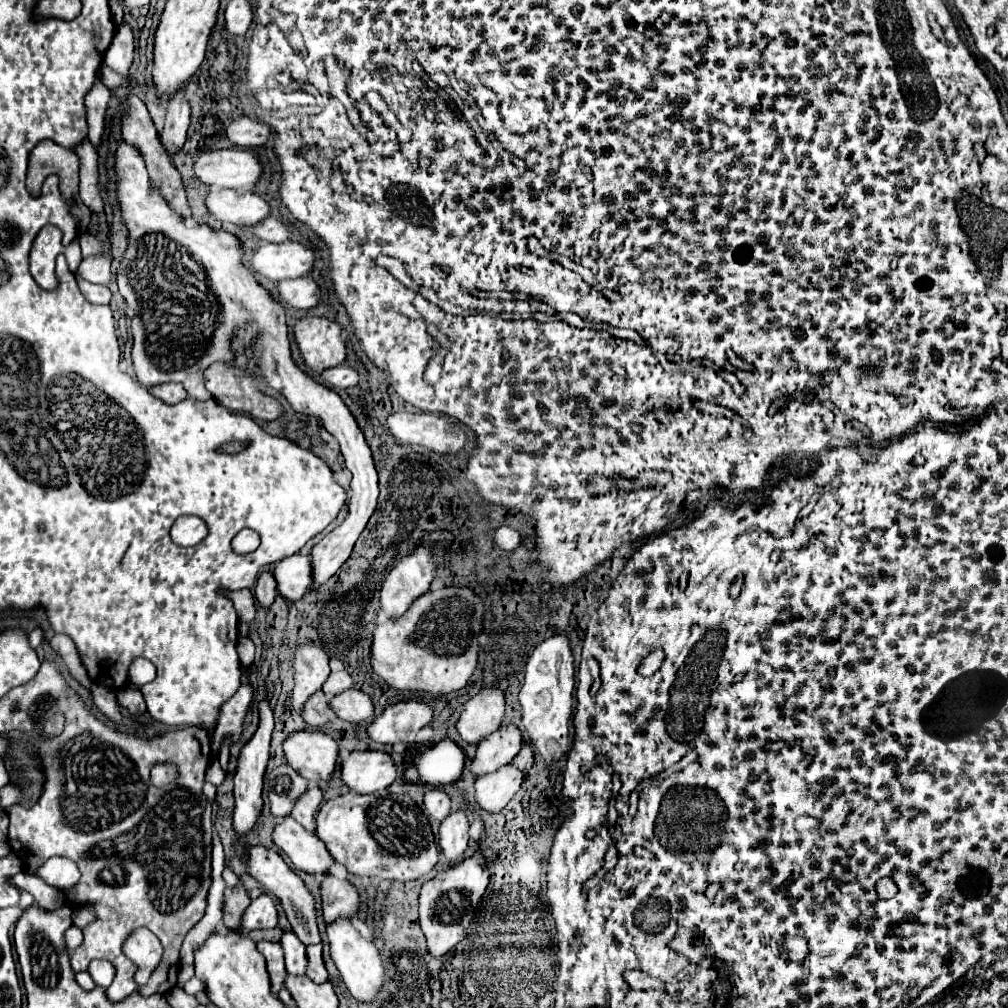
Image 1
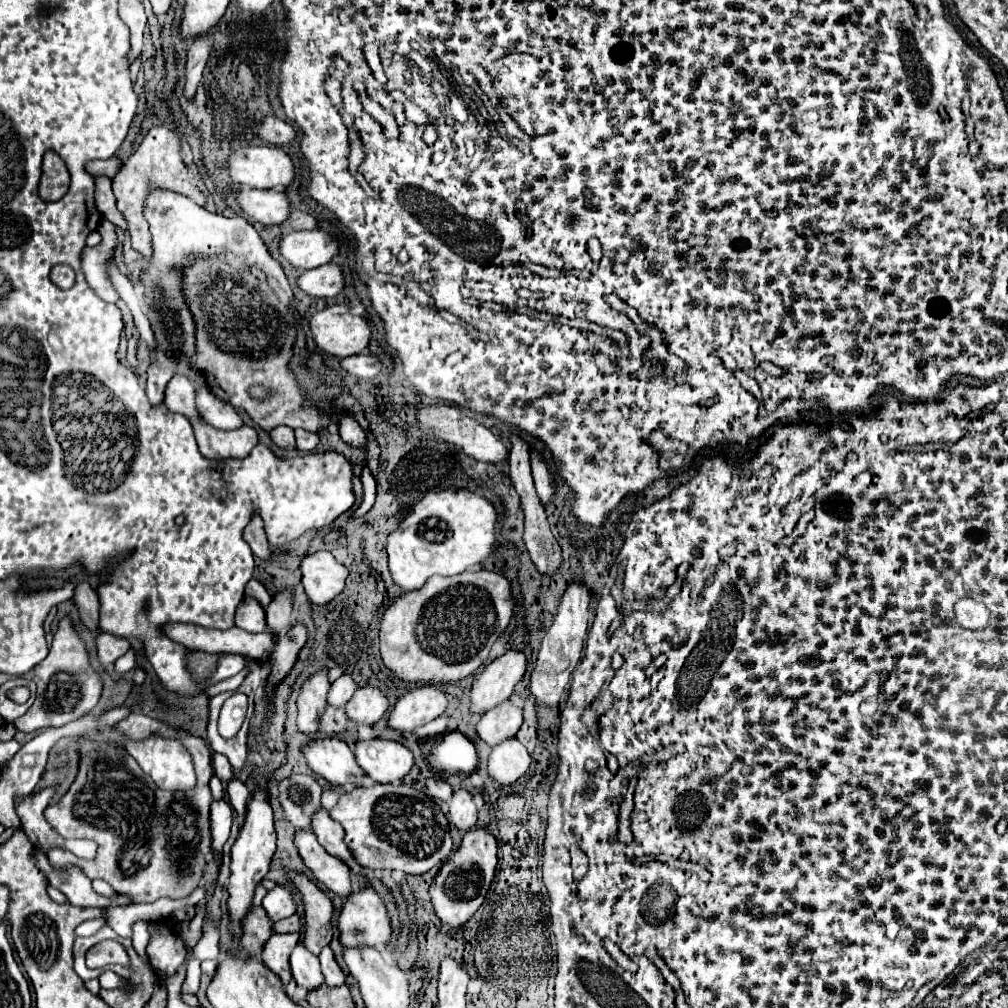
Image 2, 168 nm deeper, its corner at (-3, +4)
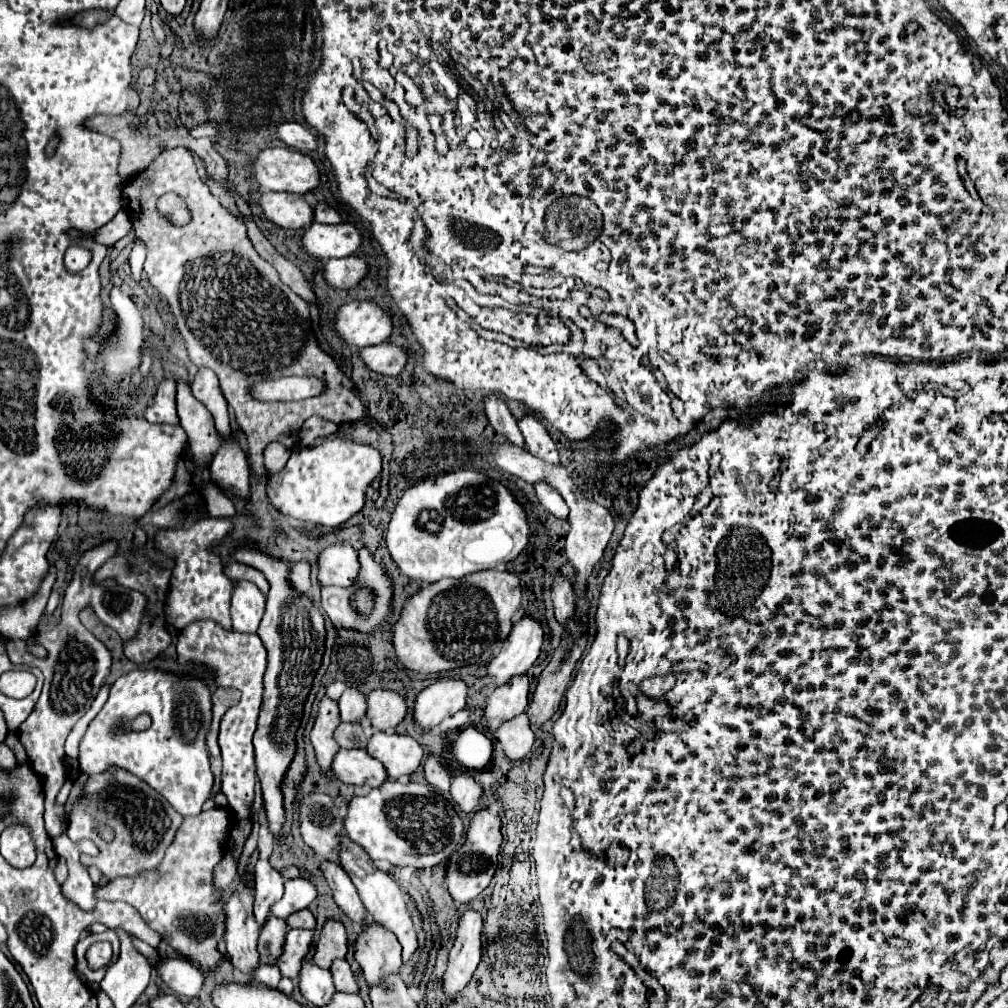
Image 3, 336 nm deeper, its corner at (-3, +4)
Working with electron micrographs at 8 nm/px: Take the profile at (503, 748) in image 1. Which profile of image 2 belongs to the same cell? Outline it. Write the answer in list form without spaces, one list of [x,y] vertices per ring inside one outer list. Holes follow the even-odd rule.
[[[508,700],[488,710],[488,714],[480,718],[476,730],[478,730],[478,736],[494,748],[504,740],[514,738],[520,726],[522,726],[522,708],[512,704],[512,700]]]

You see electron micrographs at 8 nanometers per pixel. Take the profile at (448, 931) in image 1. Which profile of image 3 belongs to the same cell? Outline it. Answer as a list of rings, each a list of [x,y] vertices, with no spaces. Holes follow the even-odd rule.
[[[488,808],[476,812],[472,818],[464,844],[450,856],[446,866],[446,890],[452,896],[456,904],[468,904],[476,896],[482,894],[482,890],[490,884],[496,866],[498,866],[498,850],[502,844],[502,832],[500,832],[500,818],[494,816]]]

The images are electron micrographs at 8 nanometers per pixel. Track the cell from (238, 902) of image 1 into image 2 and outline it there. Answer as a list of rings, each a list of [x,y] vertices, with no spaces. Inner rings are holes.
[[[254,906],[252,912],[248,914],[248,918],[244,920],[244,934],[242,934],[240,944],[250,956],[260,956],[264,942],[268,942],[268,938],[272,934],[274,934],[274,930],[272,930],[272,922],[270,922],[266,910]]]

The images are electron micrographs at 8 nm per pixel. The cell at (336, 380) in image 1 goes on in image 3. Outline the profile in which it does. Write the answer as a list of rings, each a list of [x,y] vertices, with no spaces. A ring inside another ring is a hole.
[[[380,344],[380,346],[370,346],[360,350],[358,358],[374,372],[386,374],[386,376],[396,376],[406,364],[406,356],[398,346],[392,344]]]

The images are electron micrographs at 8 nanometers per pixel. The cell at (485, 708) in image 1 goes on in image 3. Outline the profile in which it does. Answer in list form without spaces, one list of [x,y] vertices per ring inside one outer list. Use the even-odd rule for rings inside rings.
[[[526,616],[514,624],[500,654],[492,658],[486,666],[486,674],[492,678],[496,688],[528,672],[528,668],[536,662],[540,654],[542,638],[544,632],[536,620]]]

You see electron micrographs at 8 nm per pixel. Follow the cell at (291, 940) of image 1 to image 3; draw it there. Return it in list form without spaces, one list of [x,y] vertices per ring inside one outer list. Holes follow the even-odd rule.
[[[304,960],[302,968],[300,968],[300,992],[314,1006],[328,1004],[334,994],[330,970],[324,970],[324,968]]]

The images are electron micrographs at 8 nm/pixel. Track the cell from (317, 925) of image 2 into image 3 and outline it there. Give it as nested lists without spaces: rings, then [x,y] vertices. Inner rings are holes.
[[[328,918],[324,922],[320,940],[316,944],[316,952],[314,952],[314,964],[318,964],[320,968],[330,968],[334,958],[344,958],[348,952],[346,948],[346,930],[342,926],[342,922]]]

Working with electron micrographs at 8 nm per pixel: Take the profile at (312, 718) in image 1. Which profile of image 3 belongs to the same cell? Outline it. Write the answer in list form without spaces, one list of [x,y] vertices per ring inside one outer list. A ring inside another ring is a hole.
[[[340,722],[334,730],[334,740],[342,748],[356,748],[366,744],[366,736],[362,736],[362,726],[358,722]]]

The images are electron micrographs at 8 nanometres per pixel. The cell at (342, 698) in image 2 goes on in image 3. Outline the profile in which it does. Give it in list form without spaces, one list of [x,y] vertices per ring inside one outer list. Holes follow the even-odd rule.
[[[350,686],[350,688],[346,688],[344,694],[340,696],[338,708],[340,708],[340,718],[342,718],[344,722],[360,720],[360,718],[364,716],[364,712],[366,712],[366,696],[364,696],[358,688]]]

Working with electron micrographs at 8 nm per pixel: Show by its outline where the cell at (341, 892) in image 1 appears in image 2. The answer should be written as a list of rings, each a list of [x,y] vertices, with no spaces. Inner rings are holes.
[[[370,888],[364,890],[354,890],[348,900],[346,906],[338,918],[338,928],[340,928],[340,942],[344,948],[352,948],[352,946],[388,946],[392,940],[392,924],[386,912],[386,904],[384,900]]]

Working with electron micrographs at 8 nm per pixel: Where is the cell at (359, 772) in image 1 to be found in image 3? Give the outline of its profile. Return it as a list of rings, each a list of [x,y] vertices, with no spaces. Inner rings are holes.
[[[376,732],[368,740],[366,752],[384,764],[384,770],[390,780],[416,772],[424,754],[422,746],[414,738],[386,732]]]

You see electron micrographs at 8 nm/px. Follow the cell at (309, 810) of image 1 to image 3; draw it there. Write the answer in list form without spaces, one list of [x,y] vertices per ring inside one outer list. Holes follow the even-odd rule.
[[[338,834],[338,840],[340,840],[340,852],[338,852],[340,866],[348,872],[348,876],[350,876],[350,880],[352,880],[352,884],[356,886],[356,890],[358,890],[358,894],[360,894],[360,898],[362,898],[362,904],[366,906],[368,914],[370,914],[376,922],[380,922],[382,926],[386,926],[388,930],[392,930],[392,932],[396,934],[398,942],[402,944],[402,958],[404,958],[404,962],[408,962],[408,960],[412,958],[412,954],[416,952],[418,942],[416,942],[416,932],[414,932],[410,914],[408,914],[408,910],[406,910],[404,894],[402,894],[398,882],[396,882],[390,874],[378,870],[378,868],[374,866],[374,862],[368,858],[366,850],[360,848],[360,846],[356,846],[356,844],[352,844],[350,838],[346,838],[344,834]]]

